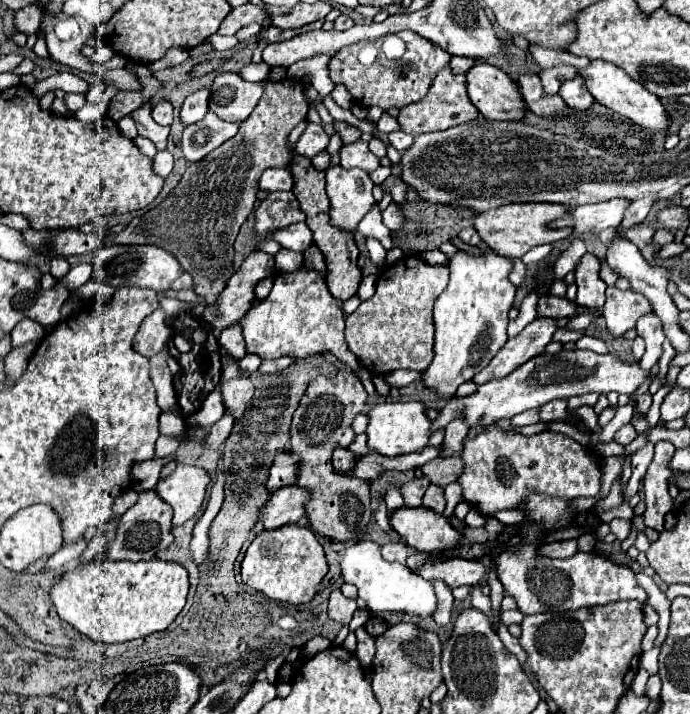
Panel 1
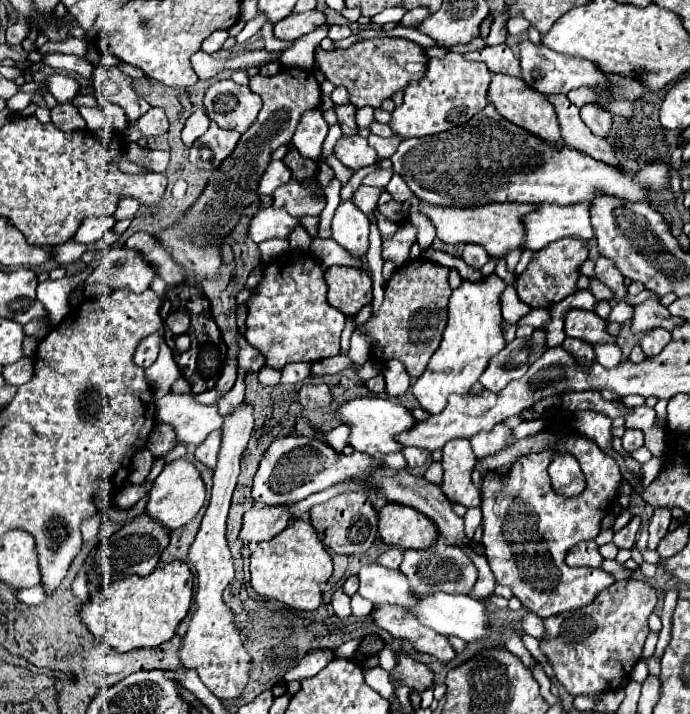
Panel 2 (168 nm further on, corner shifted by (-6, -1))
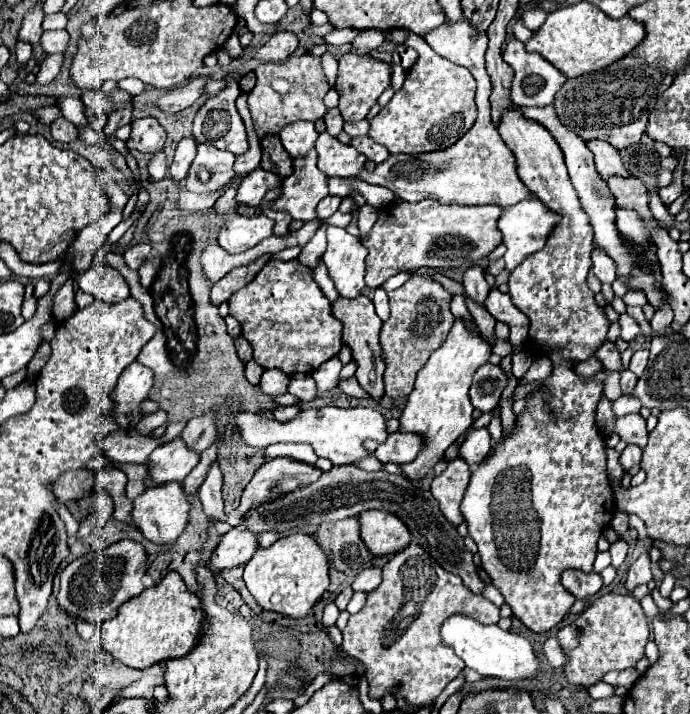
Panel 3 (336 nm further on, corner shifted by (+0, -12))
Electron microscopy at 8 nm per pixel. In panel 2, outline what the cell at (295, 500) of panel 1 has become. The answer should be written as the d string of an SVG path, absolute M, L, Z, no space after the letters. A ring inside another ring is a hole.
M253 505L243 515L243 527L239 531L239 539L249 543L261 543L273 539L277 533L281 533L289 523L289 507L267 507L267 505Z

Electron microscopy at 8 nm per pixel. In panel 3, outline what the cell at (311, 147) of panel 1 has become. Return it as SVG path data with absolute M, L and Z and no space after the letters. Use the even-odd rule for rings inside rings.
M293 122L279 132L279 138L291 158L305 156L307 152L311 152L317 136L319 134L317 134L313 122Z

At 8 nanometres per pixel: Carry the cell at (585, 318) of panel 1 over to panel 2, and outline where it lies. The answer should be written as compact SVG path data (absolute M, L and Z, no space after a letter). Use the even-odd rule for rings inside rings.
M619 301L613 305L613 311L609 315L609 321L619 321L619 323L625 323L625 321L631 321L633 319L633 307Z

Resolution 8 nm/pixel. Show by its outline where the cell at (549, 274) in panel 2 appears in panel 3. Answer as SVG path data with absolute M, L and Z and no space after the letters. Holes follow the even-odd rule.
M519 108L505 112L497 130L517 158L517 170L523 184L547 208L563 216L561 224L549 236L545 248L525 258L509 276L509 296L531 322L529 342L535 352L547 354L553 360L553 374L543 382L541 392L535 392L529 398L529 410L517 416L515 432L503 438L493 456L471 474L469 488L461 502L461 512L469 524L469 536L479 548L481 566L489 574L493 586L511 606L513 616L517 616L533 632L547 632L569 614L575 602L575 596L561 586L561 572L565 568L593 570L601 530L611 522L615 512L605 470L605 438L595 424L595 406L603 392L603 374L599 372L591 380L583 380L573 372L575 360L587 360L607 340L609 320L605 318L603 308L595 304L595 294L587 286L591 252L595 248L593 230L589 226L589 218L581 210L577 192L569 182L559 144L549 136L549 132L545 132L545 128L541 128L541 124L525 120Z

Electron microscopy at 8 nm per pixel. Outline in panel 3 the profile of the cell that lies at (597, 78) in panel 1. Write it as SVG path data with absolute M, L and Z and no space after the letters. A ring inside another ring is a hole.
M511 40L511 42L505 44L503 60L515 70L513 88L511 88L511 100L519 108L525 108L525 106L533 106L533 108L551 106L553 96L557 94L557 90L561 90L561 84L565 84L565 80L567 80L567 76L561 70L557 70L551 62L543 60L541 54L527 52L523 48L523 42L519 42L519 40Z

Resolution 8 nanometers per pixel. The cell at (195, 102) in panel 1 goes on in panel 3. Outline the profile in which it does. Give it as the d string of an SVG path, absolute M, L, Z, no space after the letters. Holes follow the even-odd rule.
M193 136L181 138L181 142L177 144L177 150L175 150L173 164L171 164L173 180L183 180L187 176L187 170L195 158L195 150L197 150L197 142L193 140Z

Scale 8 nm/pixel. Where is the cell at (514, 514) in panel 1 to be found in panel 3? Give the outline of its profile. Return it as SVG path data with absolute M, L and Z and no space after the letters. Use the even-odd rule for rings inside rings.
M455 458L455 460L451 460L447 464L445 472L439 474L431 482L431 494L437 498L443 516L453 526L457 526L459 522L463 522L459 506L461 506L465 488L469 484L469 476L471 476L471 472L469 472L467 462L461 460L461 458Z

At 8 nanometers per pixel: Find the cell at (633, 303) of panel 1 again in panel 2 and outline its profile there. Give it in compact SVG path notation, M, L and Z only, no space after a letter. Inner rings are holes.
M599 257L597 259L597 265L595 265L595 273L597 273L597 279L603 281L607 287L613 289L615 293L615 301L621 301L625 295L627 295L627 287L623 285L623 275L619 273L619 269L615 267L615 263L607 257Z

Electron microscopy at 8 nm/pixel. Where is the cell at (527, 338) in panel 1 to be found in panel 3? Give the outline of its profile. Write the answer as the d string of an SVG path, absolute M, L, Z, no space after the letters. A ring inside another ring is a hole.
M491 362L483 364L475 372L473 384L471 384L471 390L469 390L473 406L479 408L481 412L493 410L499 404L501 392L507 386L509 386L509 376L503 372L501 366L495 366Z

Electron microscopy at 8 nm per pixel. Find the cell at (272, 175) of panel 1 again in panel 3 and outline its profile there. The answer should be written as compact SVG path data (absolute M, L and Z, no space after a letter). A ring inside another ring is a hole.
M255 168L237 188L237 202L247 206L261 206L261 200L265 198L265 192L269 188L277 188L281 184L279 176L273 176L273 172L265 172L263 168Z

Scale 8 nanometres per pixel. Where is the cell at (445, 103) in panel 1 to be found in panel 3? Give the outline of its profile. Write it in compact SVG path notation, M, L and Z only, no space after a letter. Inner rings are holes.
M417 34L405 38L405 46L417 50L419 60L407 72L403 88L393 94L391 102L381 108L381 112L369 122L369 136L383 144L391 154L421 154L447 148L455 144L475 122L477 106L475 106L475 80L471 72L463 66L457 66L425 44L425 40Z

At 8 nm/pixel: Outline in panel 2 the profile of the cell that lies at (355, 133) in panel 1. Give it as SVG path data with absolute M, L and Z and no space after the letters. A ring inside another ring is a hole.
M347 103L347 105L337 105L335 113L337 113L339 127L341 127L343 135L355 135L357 133L357 123L355 123L357 109L351 103Z

